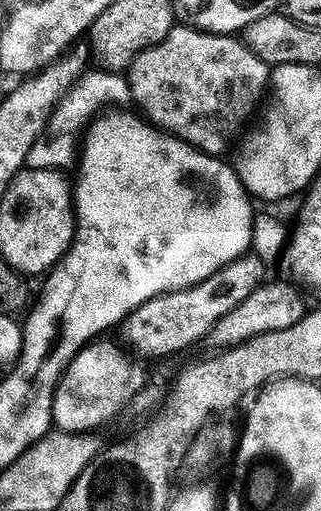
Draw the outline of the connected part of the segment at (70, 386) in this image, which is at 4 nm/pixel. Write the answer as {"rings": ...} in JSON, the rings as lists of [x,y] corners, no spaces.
{"rings":[[[94,341],[85,350],[79,352],[66,369],[57,393],[53,396],[53,422],[56,430],[74,433],[93,433],[113,418],[125,401],[125,359],[117,352],[116,347],[105,341]]]}

